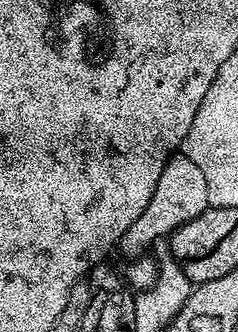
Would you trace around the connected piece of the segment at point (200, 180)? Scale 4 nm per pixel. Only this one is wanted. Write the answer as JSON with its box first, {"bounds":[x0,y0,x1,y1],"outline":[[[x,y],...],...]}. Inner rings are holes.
{"bounds":[118,154,209,260],"outline":[[[175,154],[163,166],[162,175],[158,178],[158,184],[155,185],[154,194],[150,198],[150,204],[146,206],[146,211],[130,224],[120,238],[118,250],[121,250],[128,260],[143,257],[147,253],[146,248],[154,241],[171,235],[182,224],[196,219],[202,211],[209,209],[209,206],[206,176],[203,175],[198,164],[190,160],[187,155]]]}

